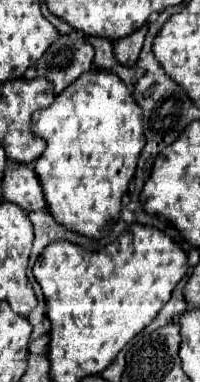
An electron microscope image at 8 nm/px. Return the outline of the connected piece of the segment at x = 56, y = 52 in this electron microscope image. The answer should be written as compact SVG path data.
M61 36L39 60L39 64L31 66L25 72L23 78L31 80L43 76L53 84L55 94L59 94L69 84L73 84L83 72L89 72L91 64L93 64L93 48L83 38Z

